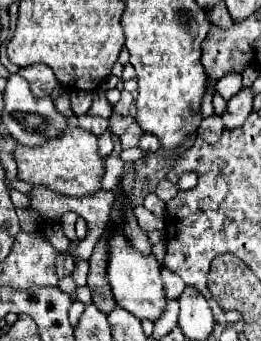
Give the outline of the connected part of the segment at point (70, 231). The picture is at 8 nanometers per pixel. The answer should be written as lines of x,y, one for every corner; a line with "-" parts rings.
65,213
65,215
61,215
61,219
59,219
61,229
63,229
63,233
67,235
67,239
71,241
71,245
77,245
77,235
75,235
75,221
77,221
77,219
79,219
77,213

